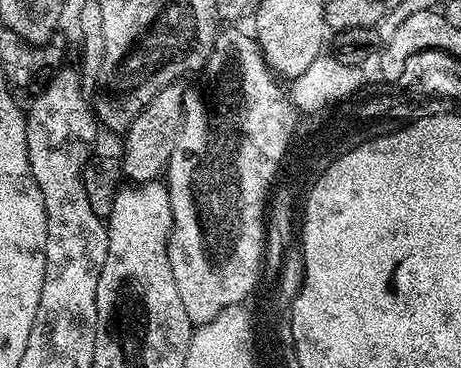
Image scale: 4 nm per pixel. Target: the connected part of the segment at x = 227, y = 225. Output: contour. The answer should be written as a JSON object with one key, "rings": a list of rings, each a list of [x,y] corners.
{"rings":[[[225,27],[218,32],[215,43],[213,44],[213,50],[208,59],[205,60],[203,68],[200,70],[199,78],[201,77],[201,82],[198,83],[194,89],[186,88],[184,90],[183,96],[185,102],[183,103],[183,124],[181,124],[181,130],[175,134],[177,142],[175,143],[175,151],[171,151],[171,159],[169,160],[169,167],[167,170],[167,178],[169,177],[169,182],[167,182],[167,188],[169,190],[169,198],[171,199],[171,207],[173,208],[173,233],[169,236],[169,262],[171,263],[171,271],[175,275],[175,287],[179,287],[179,299],[183,299],[183,308],[187,311],[187,319],[193,321],[194,326],[206,325],[211,319],[215,319],[215,315],[219,315],[219,311],[223,311],[227,307],[232,305],[240,305],[246,299],[245,296],[252,291],[256,285],[262,280],[262,270],[263,270],[263,258],[265,255],[266,246],[266,230],[261,227],[261,201],[262,194],[265,193],[266,182],[270,179],[270,174],[273,173],[273,167],[276,165],[277,159],[281,157],[282,149],[285,149],[285,140],[289,136],[290,126],[292,125],[293,115],[289,113],[288,105],[281,93],[278,93],[276,82],[278,78],[275,76],[272,69],[270,69],[268,63],[265,62],[265,56],[261,53],[260,46],[257,45],[257,38],[252,32],[244,33],[244,28],[241,27]]]}

